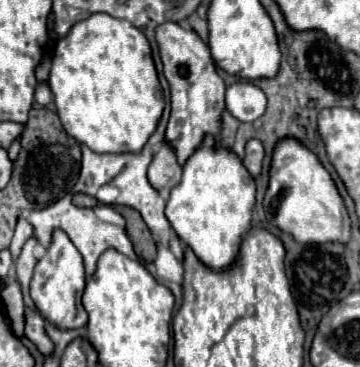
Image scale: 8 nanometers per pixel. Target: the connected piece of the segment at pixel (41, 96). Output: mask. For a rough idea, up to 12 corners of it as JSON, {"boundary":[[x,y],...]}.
{"boundary":[[47,82],[35,88],[35,102],[47,106],[51,102],[51,90]]}

